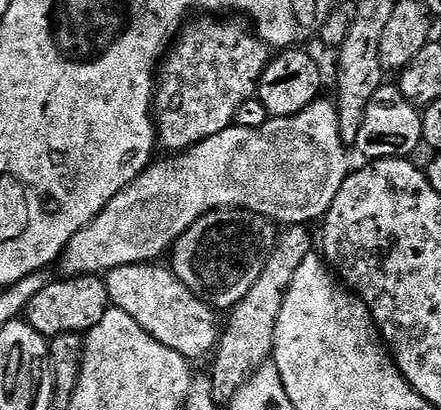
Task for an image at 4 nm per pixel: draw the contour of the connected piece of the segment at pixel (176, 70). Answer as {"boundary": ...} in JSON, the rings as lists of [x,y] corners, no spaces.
{"boundary":[[[236,17],[196,18],[193,18],[176,36],[158,71],[154,96],[154,122],[159,146],[165,147],[168,153],[183,153],[203,139],[214,137],[233,126],[238,109],[242,109],[244,102],[259,92],[260,78],[270,58],[268,44],[262,42],[247,22]]]}

